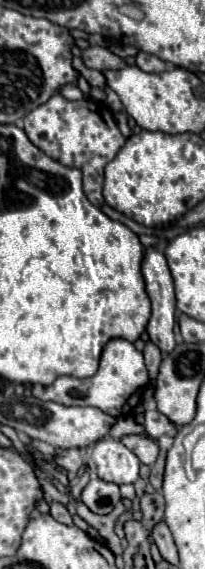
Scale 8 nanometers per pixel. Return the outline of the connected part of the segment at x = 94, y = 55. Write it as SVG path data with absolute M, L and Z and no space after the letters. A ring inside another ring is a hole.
M89 47L83 51L83 61L87 67L97 69L97 71L107 71L107 69L123 69L125 61L111 53L105 47Z

